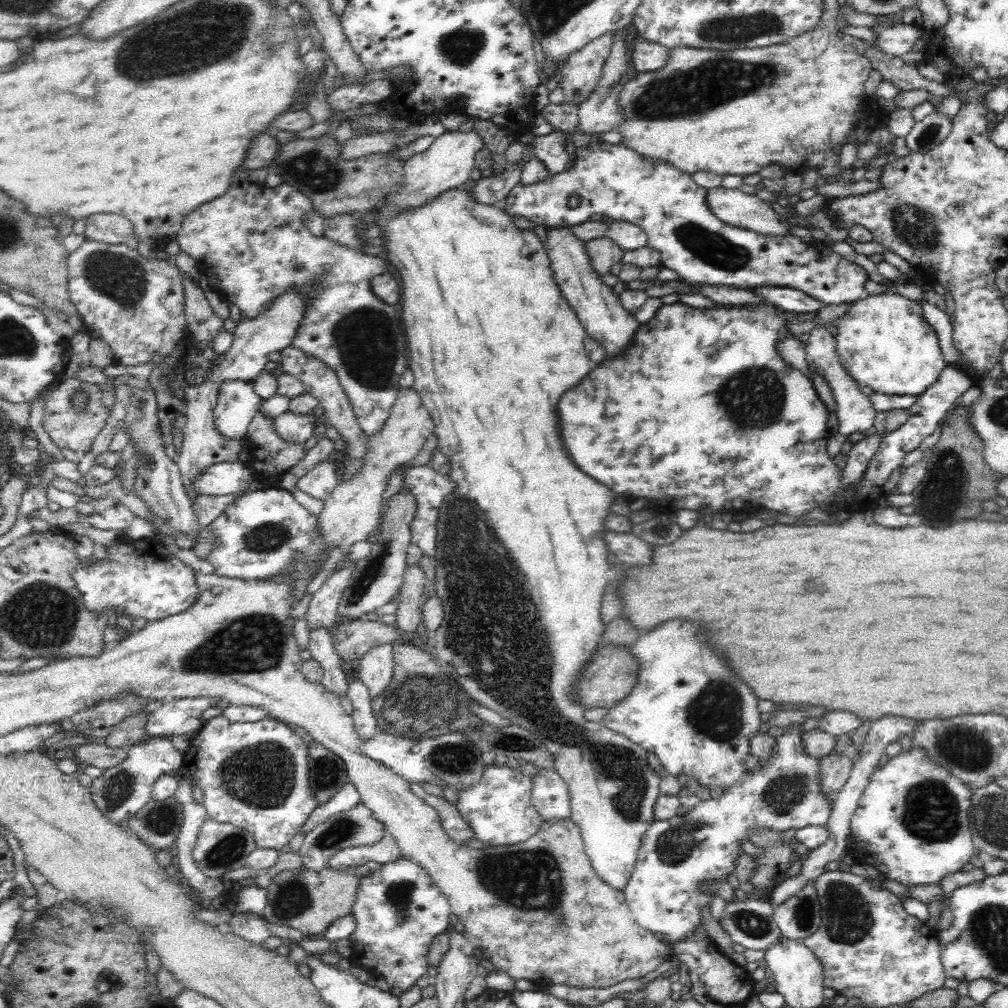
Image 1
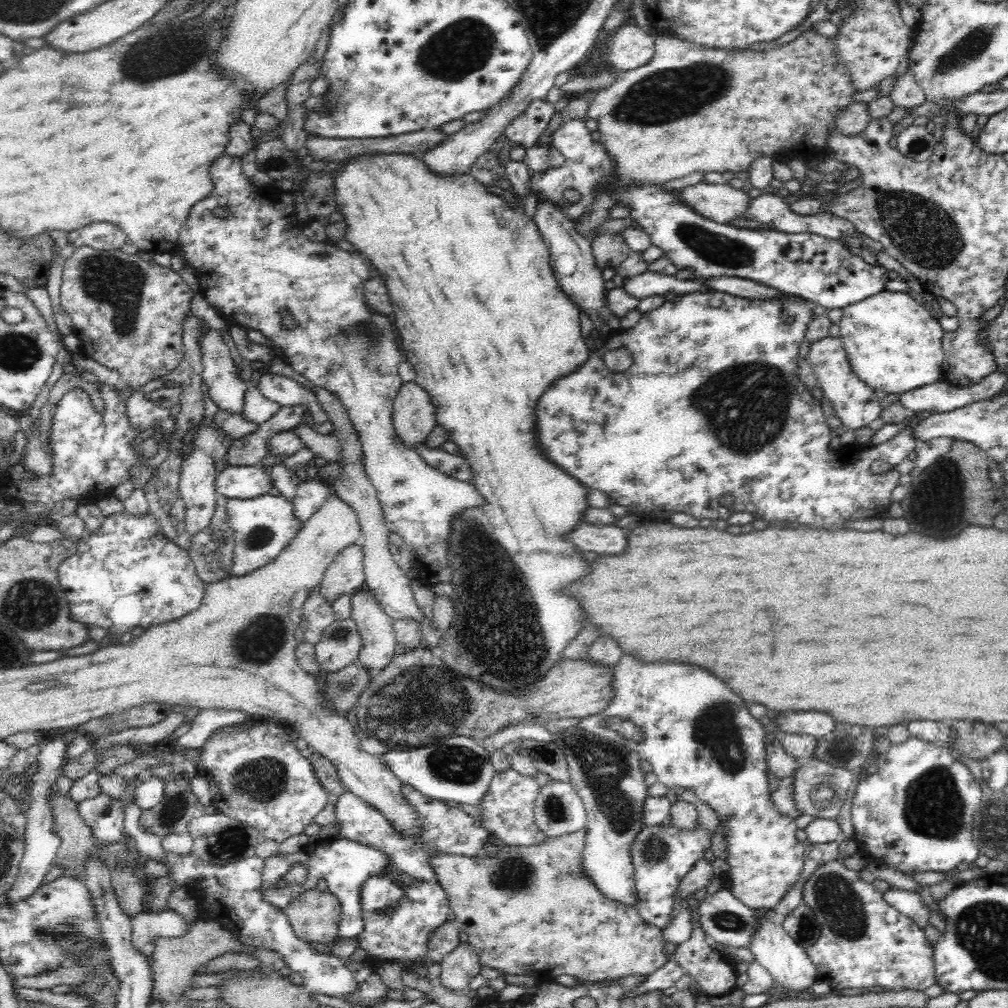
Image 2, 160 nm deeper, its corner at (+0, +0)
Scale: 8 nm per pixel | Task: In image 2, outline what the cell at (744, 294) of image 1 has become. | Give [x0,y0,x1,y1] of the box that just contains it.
[620,271,710,300]

